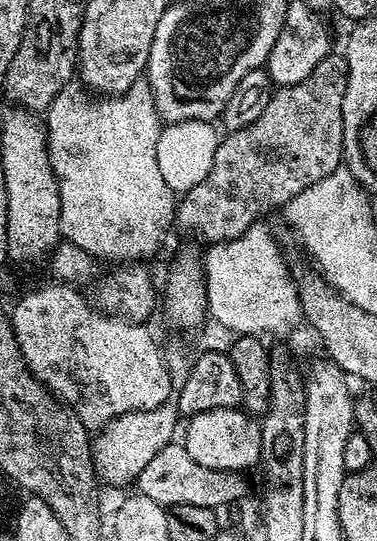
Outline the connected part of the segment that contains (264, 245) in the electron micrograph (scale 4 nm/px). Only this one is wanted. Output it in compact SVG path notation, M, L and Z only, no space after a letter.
M251 230L245 232L240 238L234 240L234 268L222 268L222 308L214 308L208 312L209 319L215 320L222 328L234 332L238 336L256 336L259 338L267 338L266 336L278 336L274 338L286 338L290 331L297 326L298 320L300 324L300 301L298 298L298 284L292 277L286 276L286 264L282 261L282 256L278 253L278 248L274 245L274 240L266 232L258 232L259 230Z

